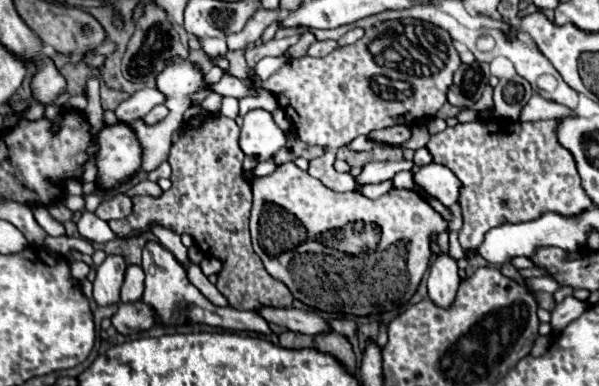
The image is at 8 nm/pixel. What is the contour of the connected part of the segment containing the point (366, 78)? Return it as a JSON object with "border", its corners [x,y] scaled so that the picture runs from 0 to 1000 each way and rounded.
{"border":[[[671,47],[634,57],[631,67],[614,73],[608,98],[584,119],[561,124],[544,150],[504,145],[497,155],[481,155],[461,192],[454,192],[444,212],[427,212],[427,223],[437,223],[461,249],[504,368],[544,383],[544,399],[538,415],[528,415],[528,425],[551,425],[551,435],[558,435],[558,389],[584,373],[594,352],[661,321],[691,321],[705,301],[725,301],[745,264],[745,238],[755,212],[755,192],[765,181],[765,166],[768,145],[741,73],[708,52]]]}

